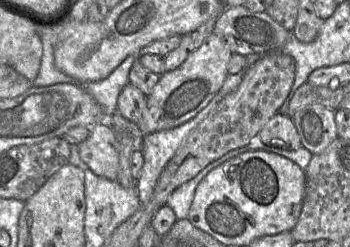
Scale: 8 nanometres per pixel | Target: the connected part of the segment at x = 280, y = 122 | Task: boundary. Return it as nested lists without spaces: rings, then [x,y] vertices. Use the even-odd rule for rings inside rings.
[[[276,113],[263,126],[257,136],[269,146],[286,150],[297,150],[302,147],[296,126],[287,114]]]

